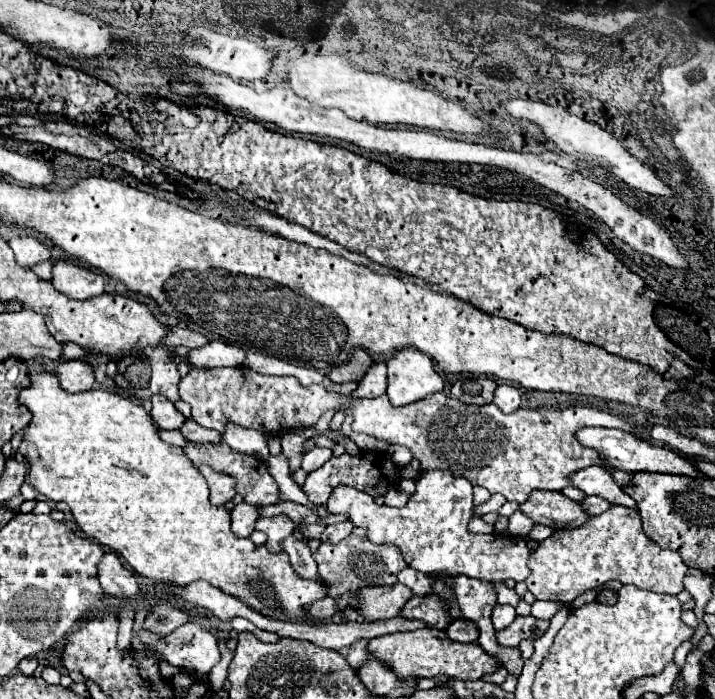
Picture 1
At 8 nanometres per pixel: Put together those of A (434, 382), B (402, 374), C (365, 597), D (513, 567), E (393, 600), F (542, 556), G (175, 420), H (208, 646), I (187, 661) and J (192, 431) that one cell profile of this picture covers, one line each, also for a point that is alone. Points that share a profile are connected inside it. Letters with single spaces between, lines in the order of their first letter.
A B
C E
D
F
G
H I
J

